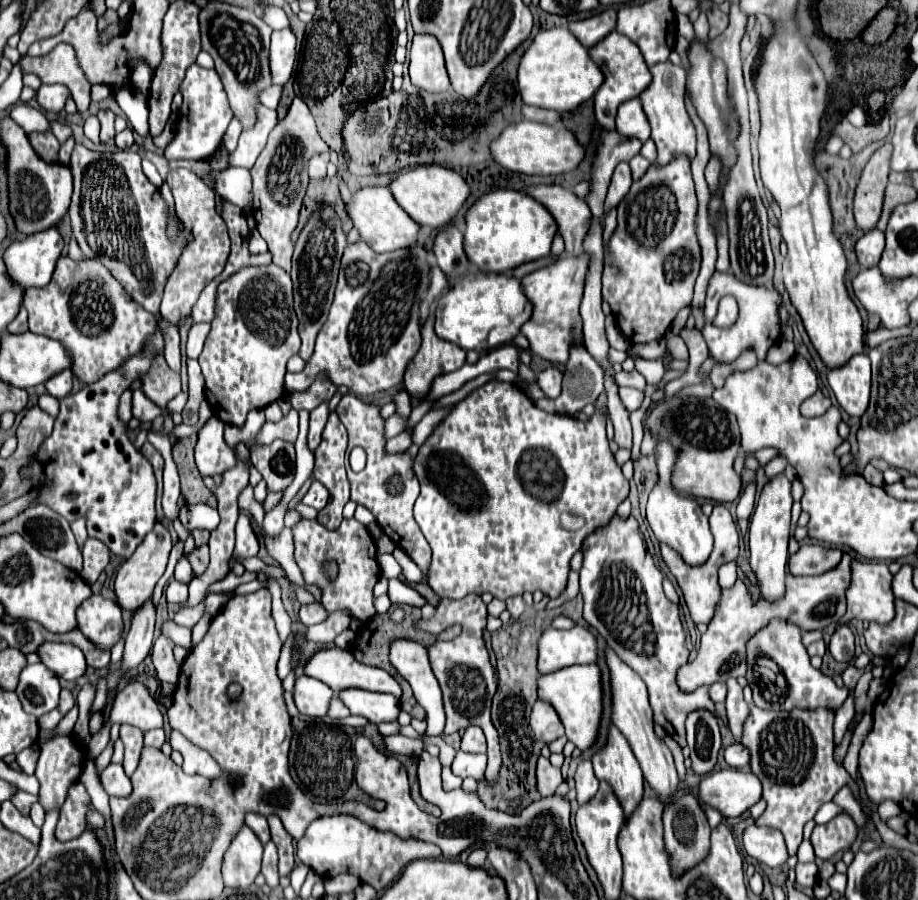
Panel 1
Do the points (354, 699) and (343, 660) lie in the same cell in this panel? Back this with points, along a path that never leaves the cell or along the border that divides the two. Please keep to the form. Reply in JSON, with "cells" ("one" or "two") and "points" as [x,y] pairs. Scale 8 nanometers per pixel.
{"cells":"two","points":[[338,696],[341,695],[341,693],[343,693],[344,690],[360,689],[368,690],[368,692],[390,693],[393,694],[395,697],[399,697]]}

